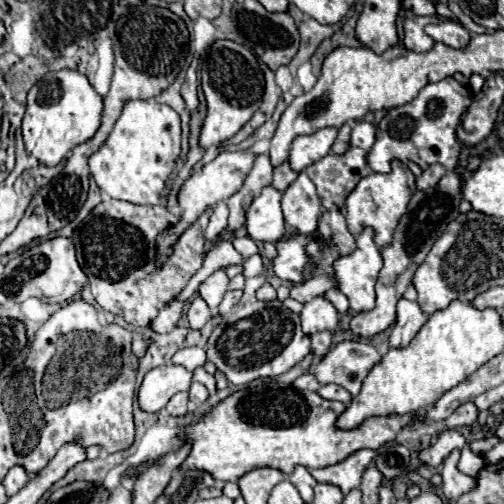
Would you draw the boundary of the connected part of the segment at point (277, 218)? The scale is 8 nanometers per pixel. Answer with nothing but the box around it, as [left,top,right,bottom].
[246,187,284,243]

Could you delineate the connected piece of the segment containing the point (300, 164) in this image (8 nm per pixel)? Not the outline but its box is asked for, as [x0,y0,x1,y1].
[288,127,338,173]

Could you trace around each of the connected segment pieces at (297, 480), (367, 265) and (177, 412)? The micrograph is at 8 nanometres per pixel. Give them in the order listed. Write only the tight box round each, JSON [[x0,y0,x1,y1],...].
[[288,467,316,503],[334,229,382,313],[166,393,188,417]]

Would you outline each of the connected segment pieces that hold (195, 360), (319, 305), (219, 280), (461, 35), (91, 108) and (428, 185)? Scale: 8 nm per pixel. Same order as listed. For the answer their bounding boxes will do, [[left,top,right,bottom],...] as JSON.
[[172,347,206,371],[300,297,338,335],[198,269,228,309],[426,19,470,49],[22,69,102,167],[416,163,446,191]]

